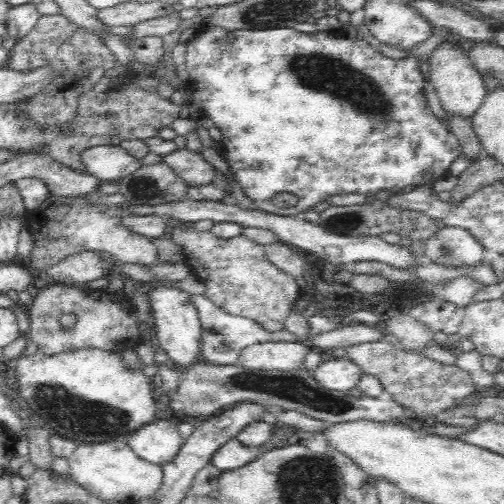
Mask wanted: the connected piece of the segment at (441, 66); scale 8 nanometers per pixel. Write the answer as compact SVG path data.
M452 39L440 43L432 54L429 70L430 84L433 85L441 107L447 113L447 116L471 119L484 102L487 87L482 75L469 62L460 43Z

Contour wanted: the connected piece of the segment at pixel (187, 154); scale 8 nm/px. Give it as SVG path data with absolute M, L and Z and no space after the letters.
M176 149L163 156L162 161L176 173L180 180L190 186L208 185L214 178L216 171L202 154L192 152L190 149Z

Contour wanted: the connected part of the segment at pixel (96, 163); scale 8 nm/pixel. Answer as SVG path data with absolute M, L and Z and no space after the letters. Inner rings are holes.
M120 145L92 146L80 152L87 174L100 180L114 180L136 172L143 165Z

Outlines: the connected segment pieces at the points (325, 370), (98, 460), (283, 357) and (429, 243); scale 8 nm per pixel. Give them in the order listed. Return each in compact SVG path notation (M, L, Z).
M333 358L321 362L315 369L310 370L316 382L326 390L356 391L356 382L362 371L349 358Z
M122 442L80 443L67 458L71 477L104 502L150 499L163 483L163 467L135 456Z
M261 342L240 350L234 364L247 371L285 371L303 368L307 343Z
M445 226L425 241L424 262L444 266L474 266L487 254L484 247L466 229Z

